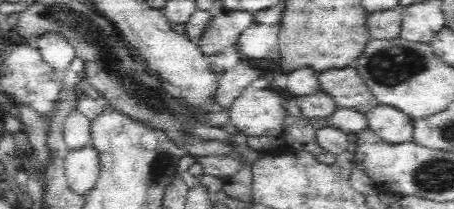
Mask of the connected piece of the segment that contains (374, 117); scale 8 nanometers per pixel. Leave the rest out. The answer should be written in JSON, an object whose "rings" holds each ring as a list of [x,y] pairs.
{"rings":[[[377,104],[368,114],[367,129],[389,144],[412,141],[413,120],[389,105]]]}

